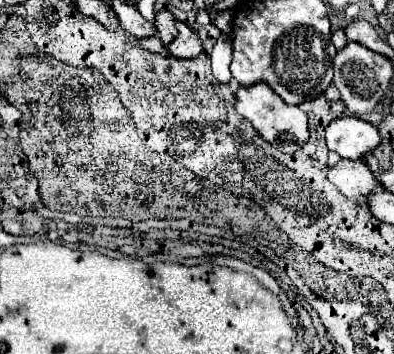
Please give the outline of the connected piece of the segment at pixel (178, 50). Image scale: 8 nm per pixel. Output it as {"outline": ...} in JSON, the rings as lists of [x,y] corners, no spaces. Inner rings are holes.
{"outline":[[[177,22],[177,38],[167,46],[169,54],[175,58],[197,58],[201,54],[201,40],[195,34],[195,30],[191,30],[187,24]]]}

